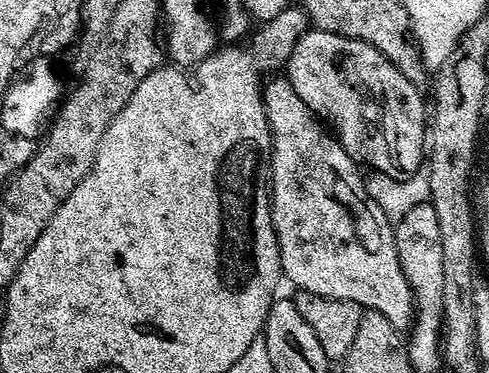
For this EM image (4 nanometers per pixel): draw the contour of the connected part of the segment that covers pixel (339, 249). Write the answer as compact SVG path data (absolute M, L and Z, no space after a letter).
M288 77L273 78L264 83L263 97L265 100L265 111L267 112L267 120L269 121L269 130L273 133L273 161L271 163L271 205L273 207L273 227L275 228L275 236L279 244L279 256L281 257L281 272L286 283L290 282L293 288L297 290L306 290L307 292L315 292L315 296L331 296L335 300L351 300L355 304L359 304L365 310L374 310L375 312L383 312L383 316L387 316L387 320L391 320L391 324L395 324L395 328L402 332L410 329L415 313L415 299L413 297L413 287L407 284L407 280L401 271L399 264L399 256L395 252L395 240L393 239L394 223L384 215L383 209L379 205L370 201L366 190L366 179L361 176L355 165L353 158L347 156L347 152L339 143L336 137L319 121L317 115L311 112L311 108L307 108L307 104L303 104L303 100L299 100L299 92L295 92L295 88L290 84Z

